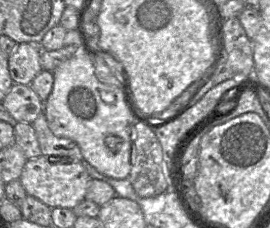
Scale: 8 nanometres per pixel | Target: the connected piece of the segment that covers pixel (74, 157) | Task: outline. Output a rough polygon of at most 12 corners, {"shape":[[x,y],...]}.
{"shape":[[42,112],[32,123],[51,162],[84,160],[76,142],[55,136]]}

